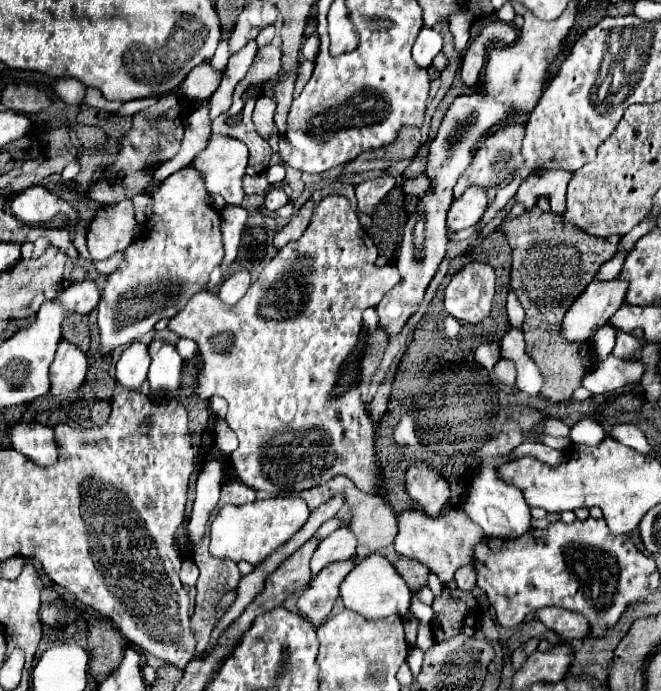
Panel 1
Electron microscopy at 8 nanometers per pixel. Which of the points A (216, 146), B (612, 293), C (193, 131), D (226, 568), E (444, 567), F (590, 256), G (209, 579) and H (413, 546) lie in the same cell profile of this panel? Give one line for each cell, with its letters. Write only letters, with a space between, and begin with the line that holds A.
A
B
C
D G
E H
F

